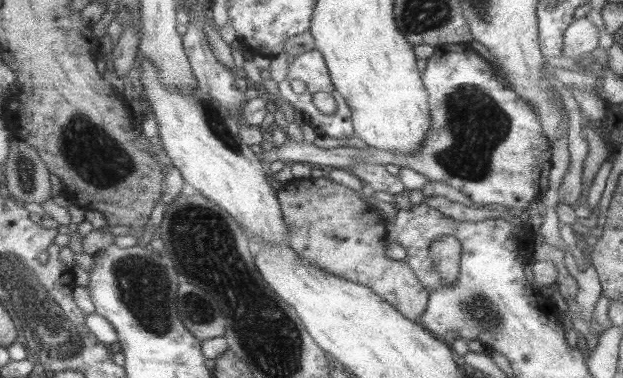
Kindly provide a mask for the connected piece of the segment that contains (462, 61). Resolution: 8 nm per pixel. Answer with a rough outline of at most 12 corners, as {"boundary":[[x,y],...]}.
{"boundary":[[468,44],[420,77],[411,156],[287,137],[261,155],[324,170],[411,168],[485,207],[549,188],[536,114]]}

